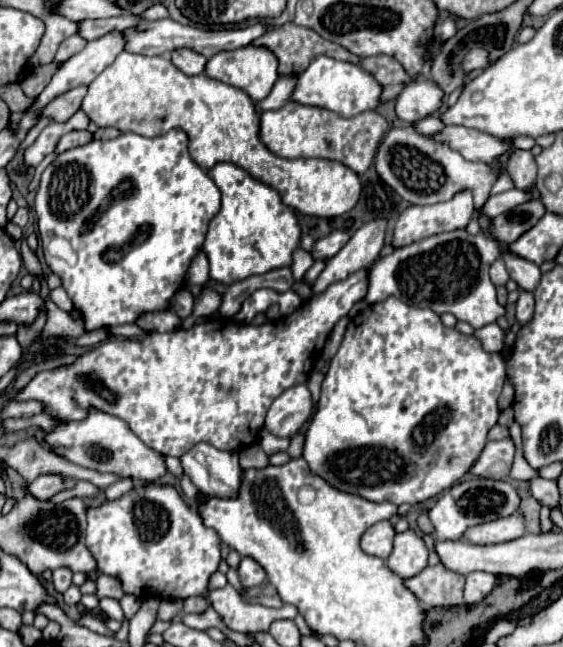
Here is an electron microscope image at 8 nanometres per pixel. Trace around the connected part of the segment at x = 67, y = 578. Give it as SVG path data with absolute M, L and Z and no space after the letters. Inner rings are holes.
M65 567L53 571L53 585L55 585L57 593L63 593L71 585L71 575L73 573L69 569L65 569Z

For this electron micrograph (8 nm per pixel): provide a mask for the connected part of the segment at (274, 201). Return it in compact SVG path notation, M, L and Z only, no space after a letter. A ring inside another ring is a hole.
M219 163L207 173L221 191L221 209L211 219L203 245L209 259L209 277L229 285L251 275L291 267L293 253L301 245L301 225L293 209L283 203L281 195L231 163Z

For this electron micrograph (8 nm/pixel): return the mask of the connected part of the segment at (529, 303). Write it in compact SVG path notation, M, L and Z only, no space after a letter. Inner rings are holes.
M521 291L519 301L517 301L517 321L521 325L529 323L529 319L533 319L533 311L535 311L535 301L533 301L533 293Z

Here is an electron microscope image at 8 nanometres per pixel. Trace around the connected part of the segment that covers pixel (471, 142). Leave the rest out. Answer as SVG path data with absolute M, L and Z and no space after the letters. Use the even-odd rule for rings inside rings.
M449 125L433 137L437 141L447 141L453 149L457 149L469 161L495 163L503 155L511 153L513 149L511 143L501 141L489 133L483 133L479 129L469 129L469 127L457 127L457 125Z

